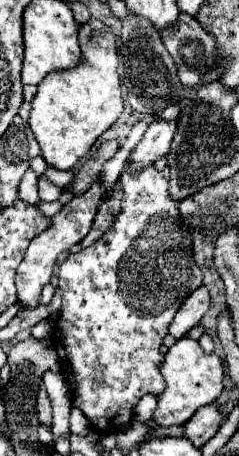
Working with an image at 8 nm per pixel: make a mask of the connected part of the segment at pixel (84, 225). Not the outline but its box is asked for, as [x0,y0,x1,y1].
[16,181,104,309]

